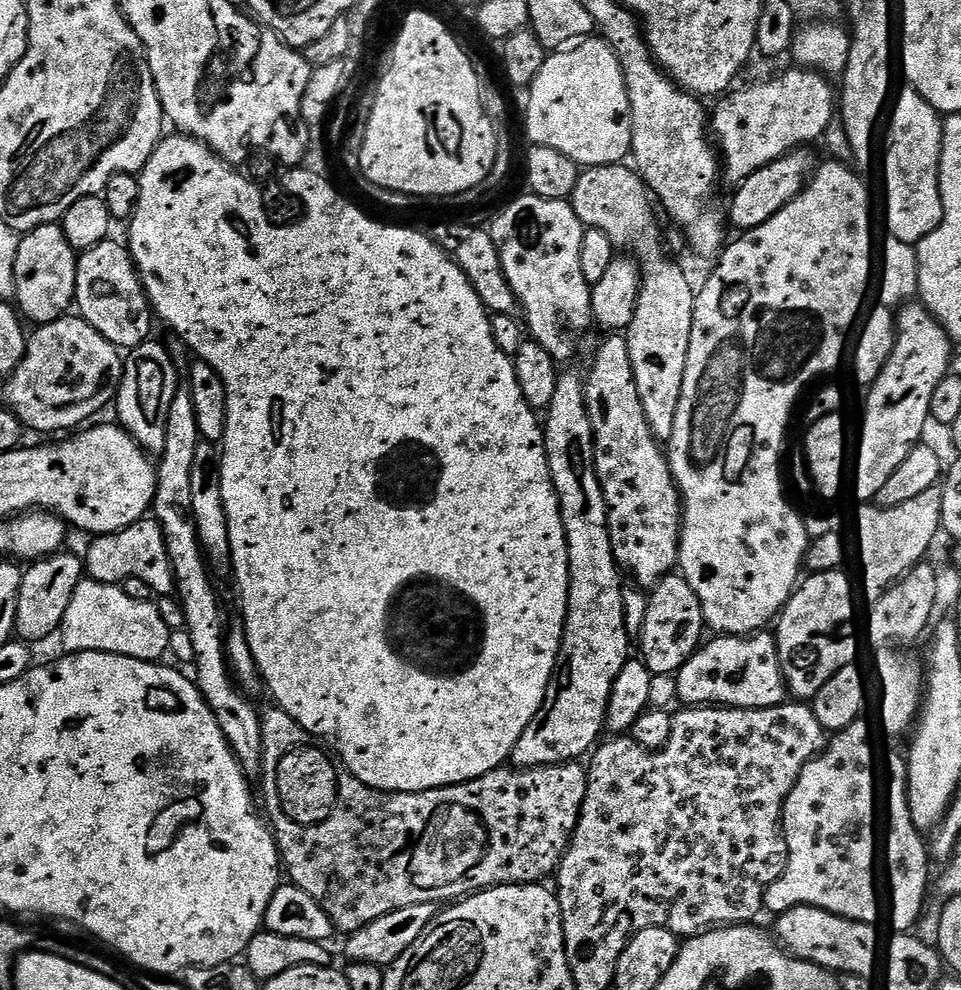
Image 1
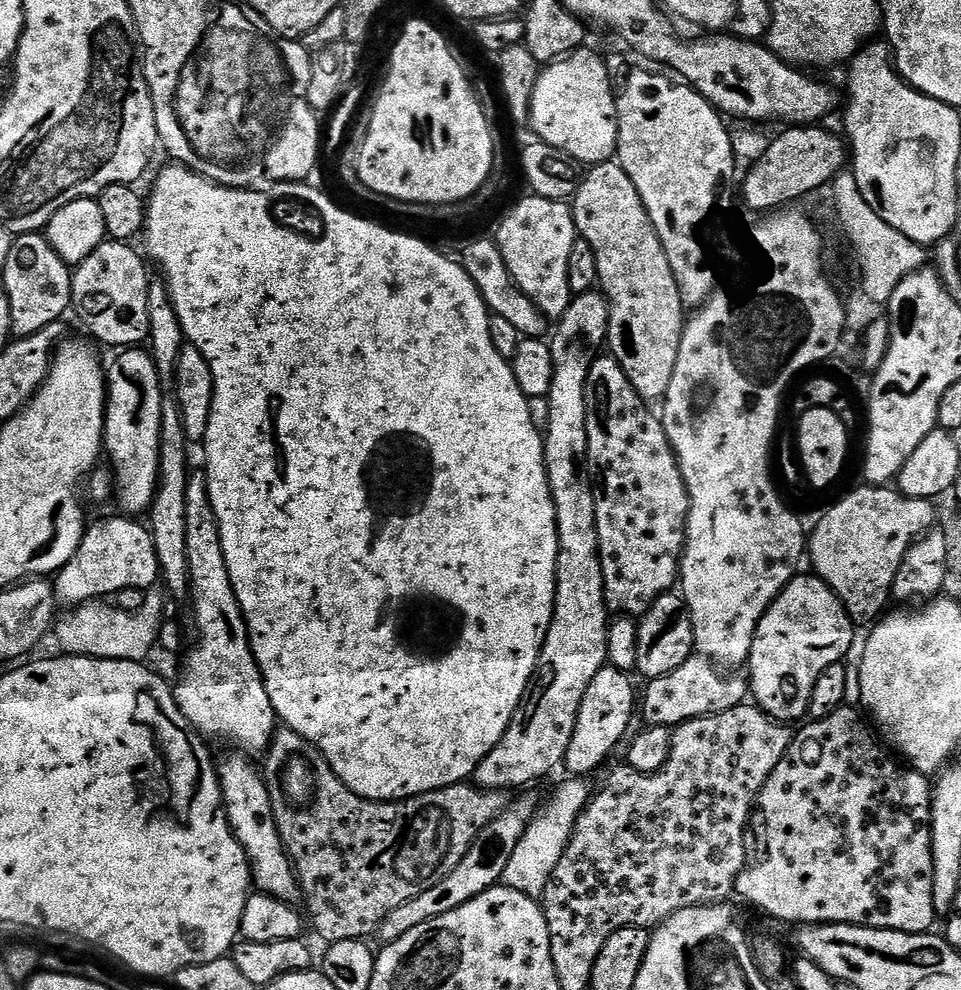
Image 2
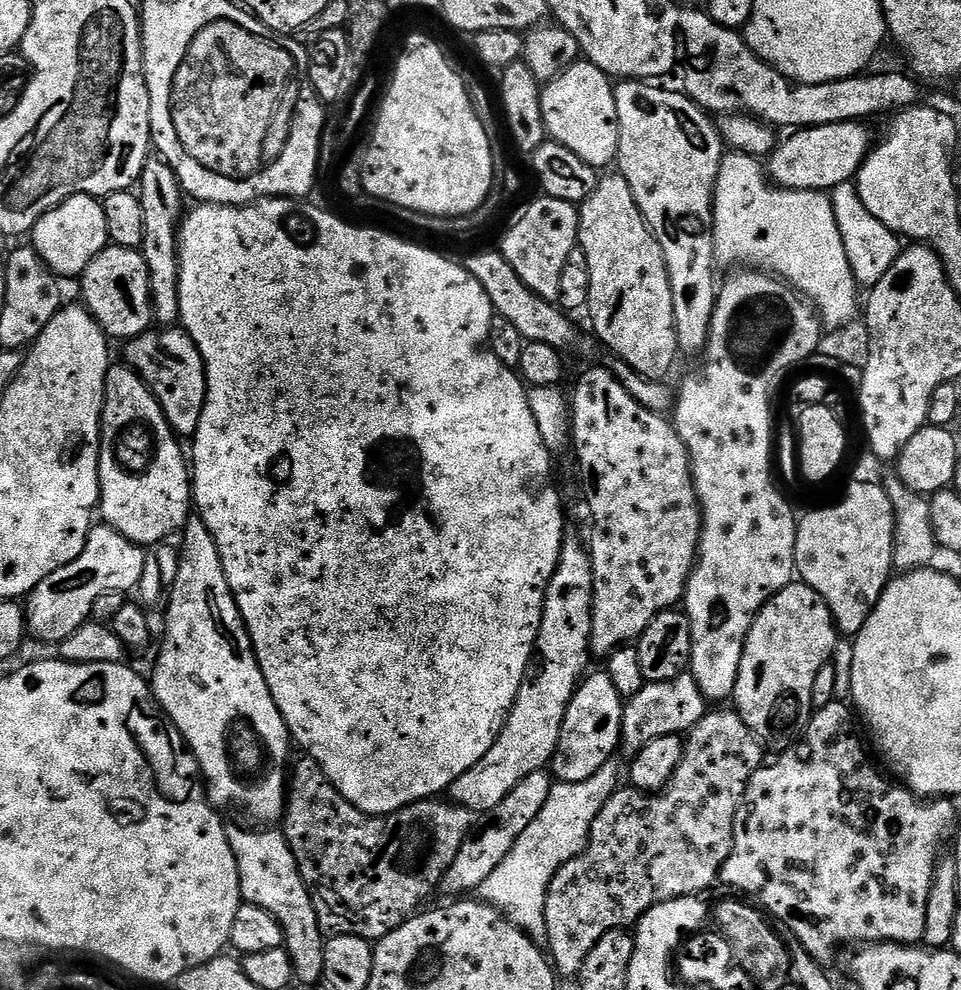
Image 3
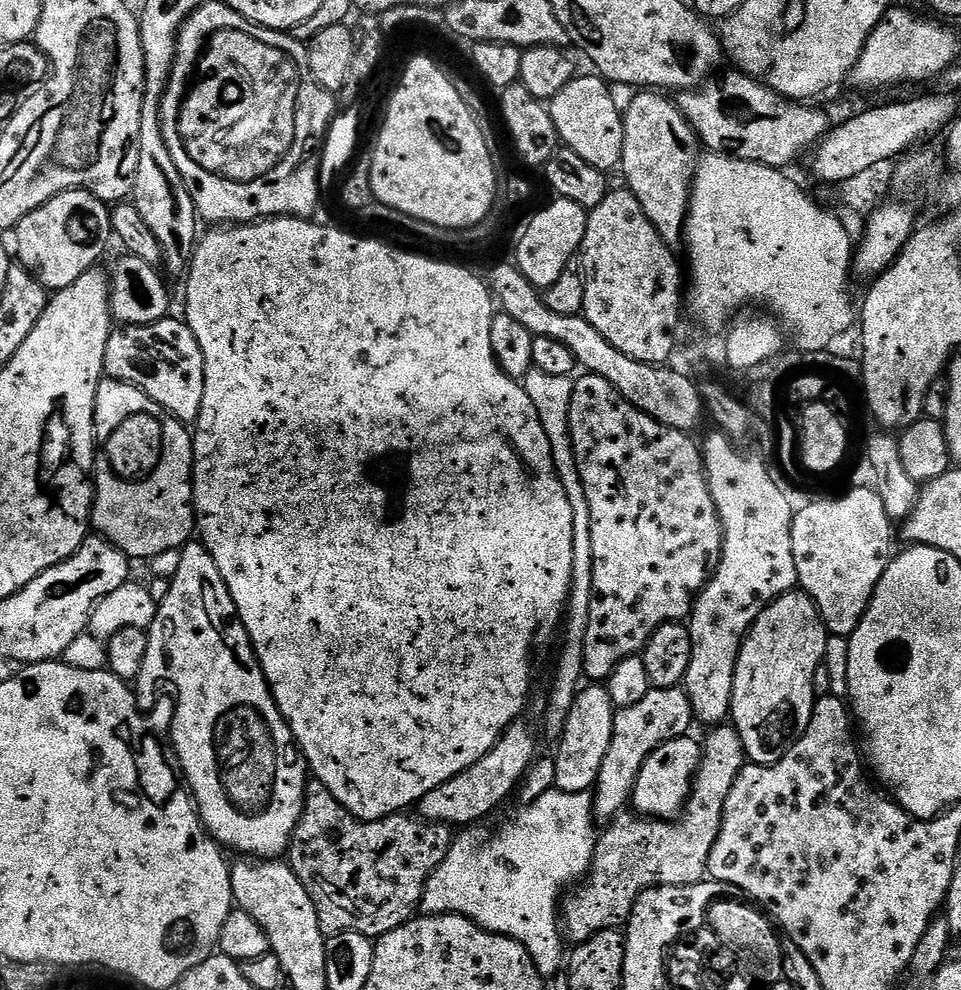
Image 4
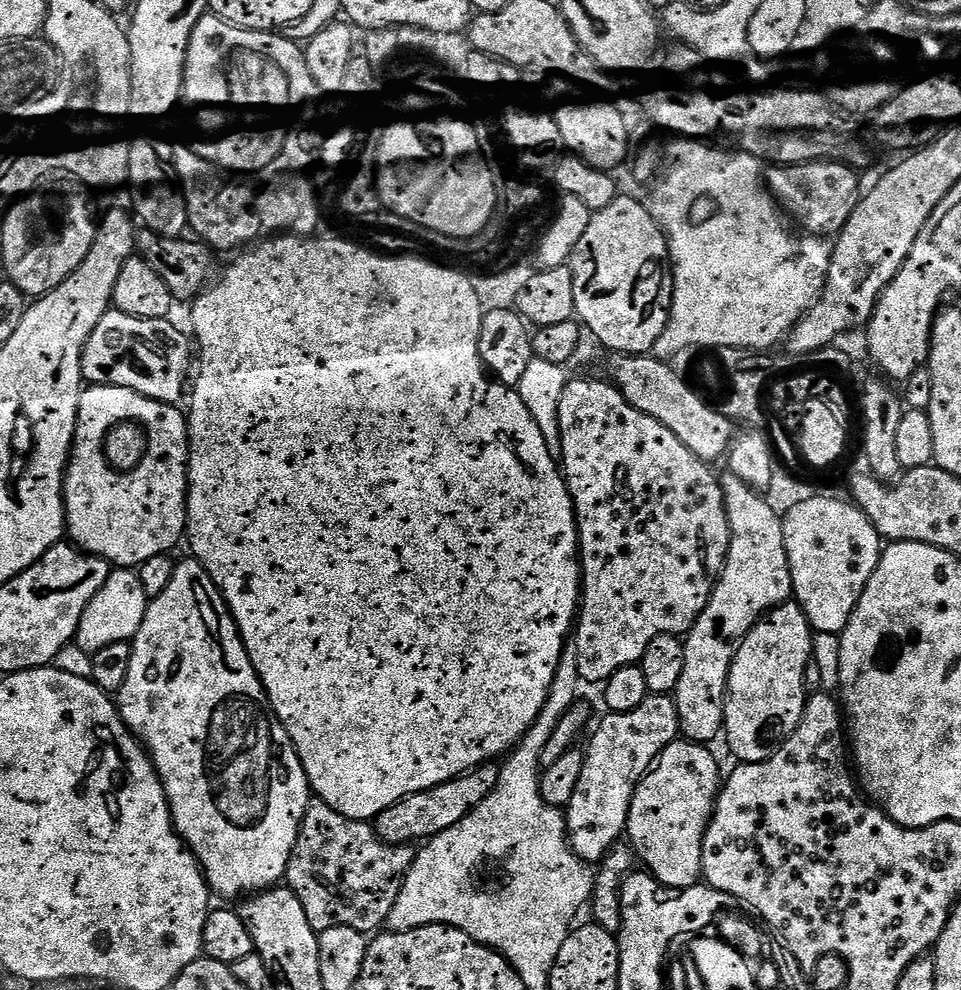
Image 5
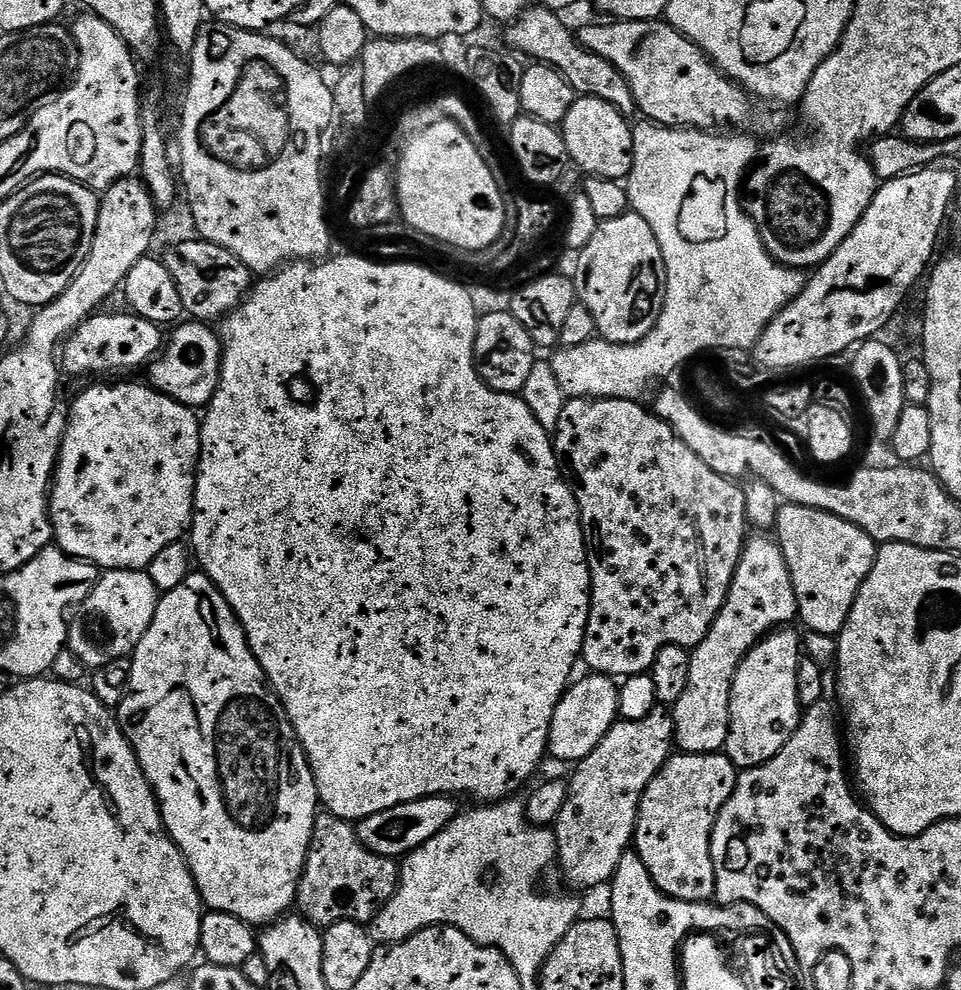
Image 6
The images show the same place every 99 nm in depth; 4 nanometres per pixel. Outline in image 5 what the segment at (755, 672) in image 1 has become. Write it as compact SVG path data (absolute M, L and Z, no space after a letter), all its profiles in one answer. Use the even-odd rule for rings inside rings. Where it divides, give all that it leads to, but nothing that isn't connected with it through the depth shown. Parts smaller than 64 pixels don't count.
M649 694L642 706L629 712L608 712L605 717L592 736L592 745L586 748L582 778L566 809L572 848L593 866L621 843L628 831L634 790L642 777L652 771L664 747L681 735L680 714L671 695Z

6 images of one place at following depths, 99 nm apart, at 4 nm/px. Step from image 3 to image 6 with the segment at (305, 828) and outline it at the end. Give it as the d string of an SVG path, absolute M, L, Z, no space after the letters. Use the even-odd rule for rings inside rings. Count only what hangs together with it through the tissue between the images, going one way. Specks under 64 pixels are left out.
M320 814L314 822L295 907L309 924L327 926L349 920L368 926L381 906L390 902L399 881L400 864L393 857L366 850L349 821L339 820L331 814Z

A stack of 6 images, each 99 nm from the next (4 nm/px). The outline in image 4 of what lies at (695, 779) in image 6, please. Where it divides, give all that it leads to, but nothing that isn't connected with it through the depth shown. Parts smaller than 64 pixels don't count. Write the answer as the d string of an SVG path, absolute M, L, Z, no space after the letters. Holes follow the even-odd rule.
M691 735L675 736L670 742L660 744L658 750L654 750L650 754L650 758L646 758L646 762L636 779L636 788L632 791L630 801L631 807L639 815L671 821L673 818L679 817L680 813L684 811L684 803L688 801L688 795L692 792L692 781L696 779L696 774L700 771L702 755L701 741L692 739Z

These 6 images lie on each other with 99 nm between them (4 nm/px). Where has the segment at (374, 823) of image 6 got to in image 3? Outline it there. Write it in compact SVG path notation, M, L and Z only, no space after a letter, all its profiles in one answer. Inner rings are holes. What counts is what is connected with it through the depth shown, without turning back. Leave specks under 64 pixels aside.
M572 534L565 535L564 545L560 551L560 561L556 573L550 578L548 589L544 595L542 622L536 635L536 647L532 663L528 665L528 673L524 676L522 686L516 695L514 706L508 712L506 722L490 750L462 778L458 778L447 790L446 796L451 803L461 804L473 814L483 814L494 810L518 782L530 778L530 774L543 772L552 763L552 755L558 746L558 738L562 734L562 722L566 718L566 710L570 706L570 698L576 692L576 685L589 671L590 630L592 629L592 595L594 594L594 574L592 573L592 557L589 549Z

